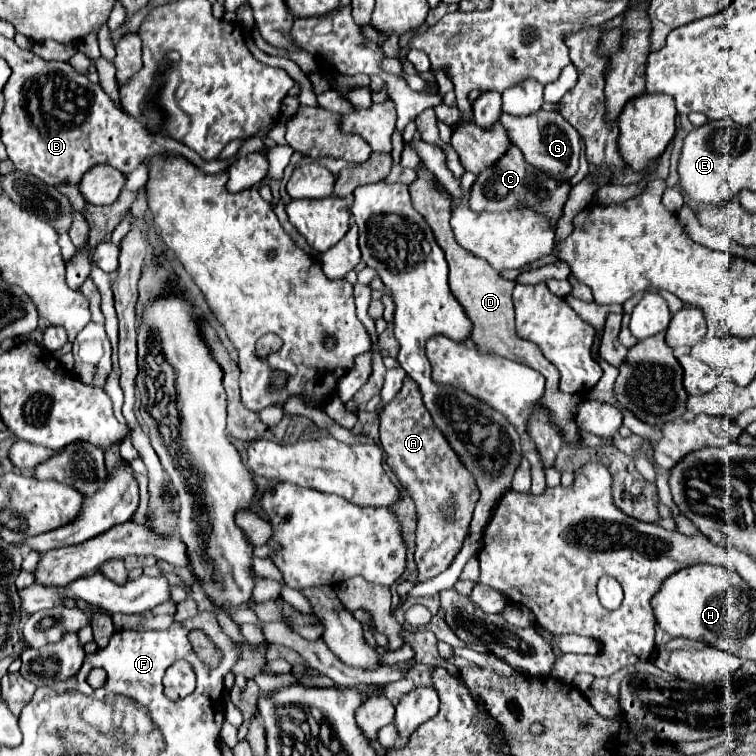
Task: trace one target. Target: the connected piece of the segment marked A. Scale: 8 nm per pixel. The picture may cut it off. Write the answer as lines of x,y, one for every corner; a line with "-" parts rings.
410,376
404,378
400,392
380,416
380,442
388,454
390,468
416,502
418,528
414,562
418,566
418,580
430,580
444,572
458,554
462,540
468,534
478,488
472,474
462,466
462,462
458,462
454,450
450,450
444,434
434,426
424,408
420,388

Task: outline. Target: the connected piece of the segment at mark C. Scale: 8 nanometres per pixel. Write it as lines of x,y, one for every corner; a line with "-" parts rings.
510,144
506,154
494,162
494,166
482,170
476,176
476,182
470,188
468,208
474,212
500,212
500,210
514,210
514,206
538,206
544,214
552,218
552,222
558,222
562,216
562,208
570,194
570,182
568,180
556,180
546,176
542,170
530,166
520,148
516,144

